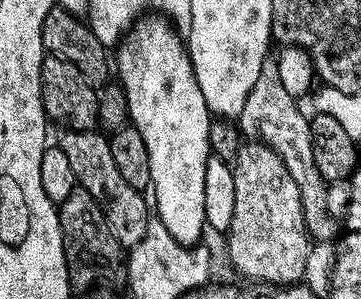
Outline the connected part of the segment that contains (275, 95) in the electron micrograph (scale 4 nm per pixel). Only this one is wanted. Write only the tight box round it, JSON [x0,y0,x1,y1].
[237,57,340,243]

